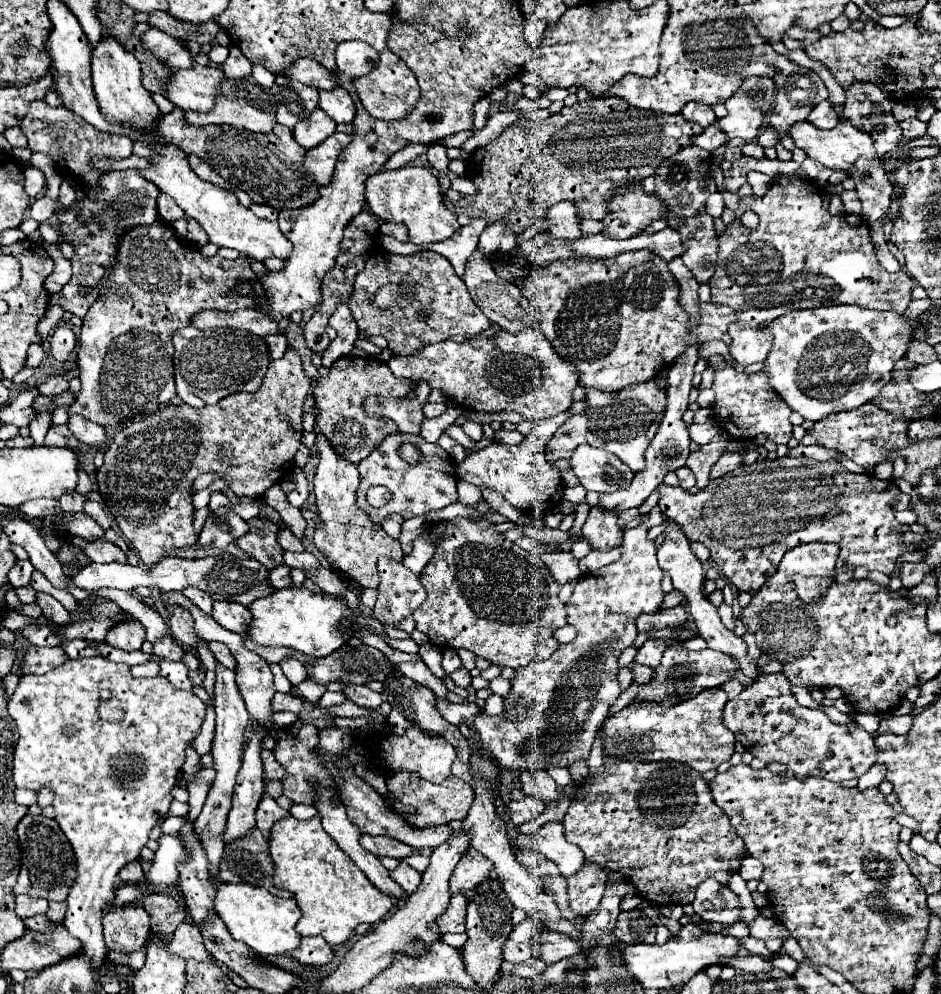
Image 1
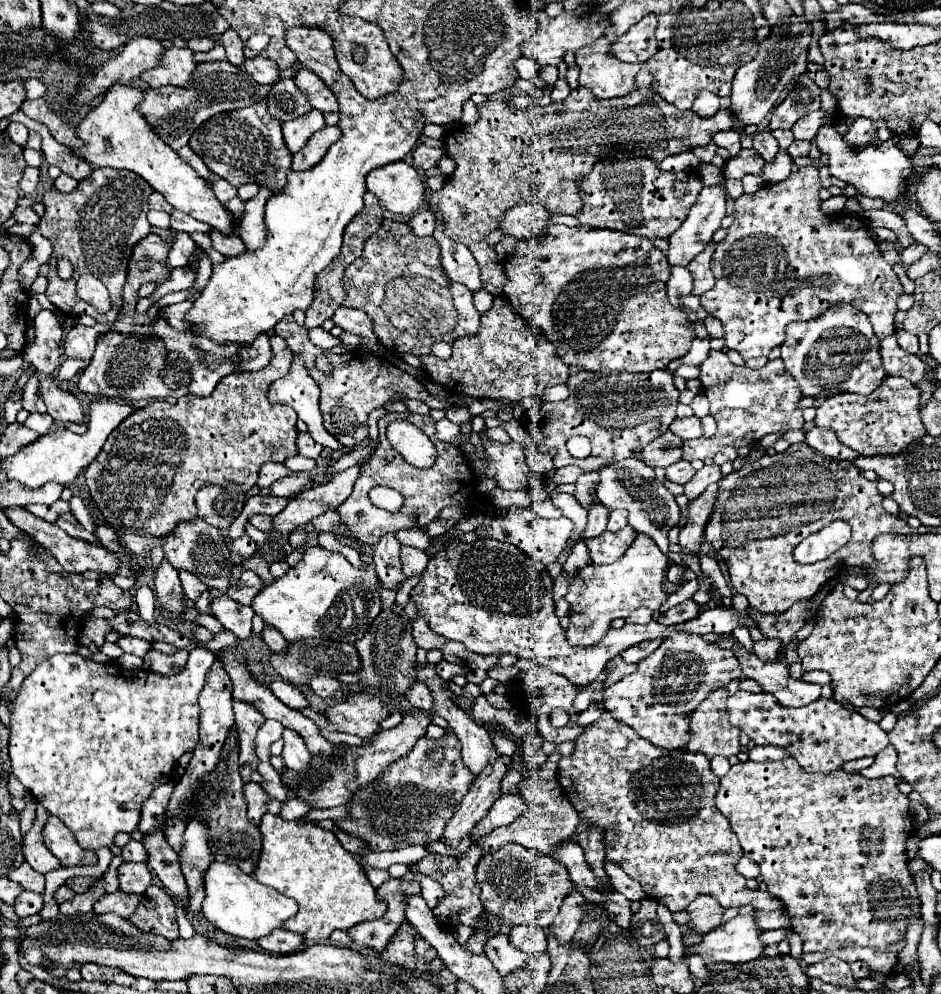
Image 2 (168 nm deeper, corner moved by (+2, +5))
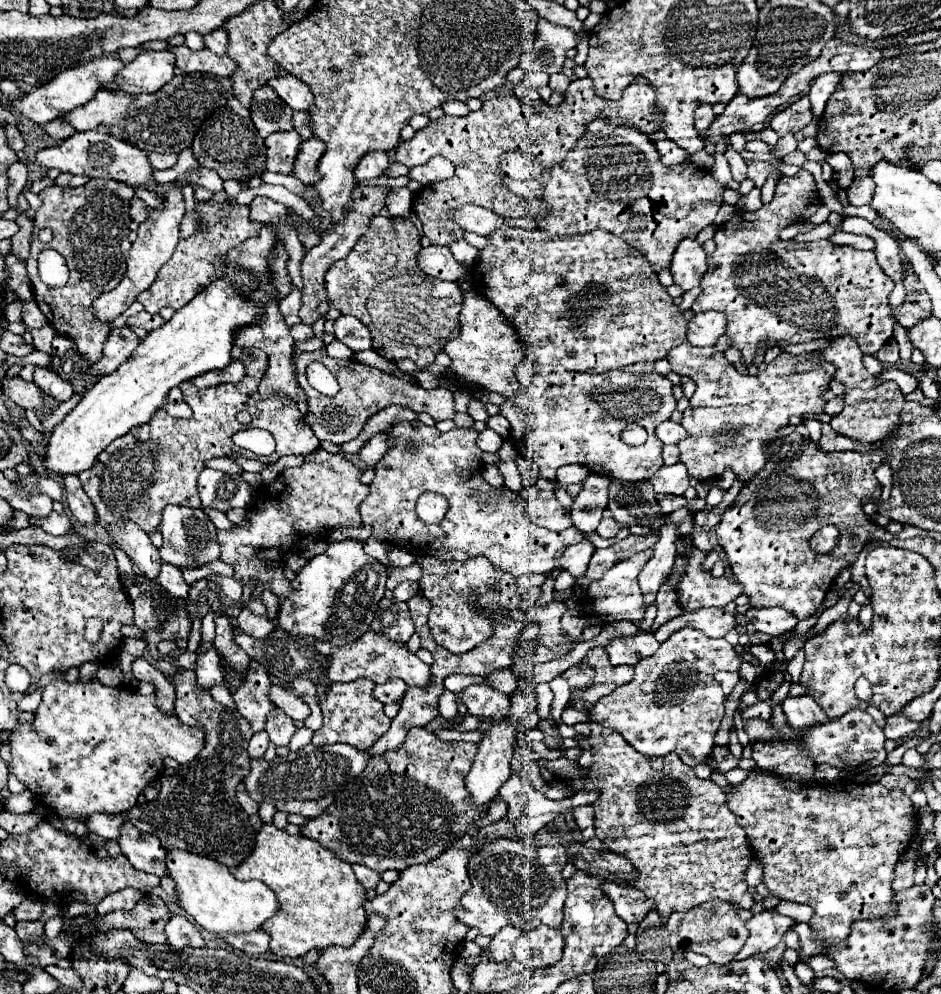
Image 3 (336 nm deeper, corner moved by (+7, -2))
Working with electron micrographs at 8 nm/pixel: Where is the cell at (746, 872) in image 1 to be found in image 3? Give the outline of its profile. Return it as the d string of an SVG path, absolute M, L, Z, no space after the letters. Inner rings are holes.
M752 860L752 864L746 870L746 884L748 884L748 888L756 888L760 884L760 878L762 878L762 864Z

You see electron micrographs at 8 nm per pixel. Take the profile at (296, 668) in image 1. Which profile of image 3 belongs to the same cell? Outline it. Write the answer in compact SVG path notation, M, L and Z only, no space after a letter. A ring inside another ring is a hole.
M246 606L242 608L242 612L240 612L240 616L238 616L238 626L240 626L240 630L242 630L244 634L256 636L256 638L260 638L260 640L264 640L264 638L276 628L276 624L274 624L272 620L268 620L268 618L264 618L264 616L254 616L254 614L250 614L250 612L246 610Z

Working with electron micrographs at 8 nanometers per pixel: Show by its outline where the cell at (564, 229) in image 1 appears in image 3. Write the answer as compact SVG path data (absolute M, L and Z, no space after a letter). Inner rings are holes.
M470 204L464 206L464 208L458 208L458 212L452 212L452 218L466 232L476 232L480 236L490 236L492 232L506 226L504 216L498 216L492 210L486 210L486 208L480 208L480 206L470 206Z

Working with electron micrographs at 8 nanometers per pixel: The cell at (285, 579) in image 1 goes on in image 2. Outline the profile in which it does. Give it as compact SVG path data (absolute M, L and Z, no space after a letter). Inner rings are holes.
M243 571L241 579L227 589L227 595L241 603L241 605L251 605L253 597L263 589L263 581L253 573L253 571Z

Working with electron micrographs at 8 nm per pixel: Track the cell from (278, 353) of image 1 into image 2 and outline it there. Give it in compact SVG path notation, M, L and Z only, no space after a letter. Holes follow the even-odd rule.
M259 335L251 345L241 347L241 369L239 371L259 371L271 361L271 345L267 335Z

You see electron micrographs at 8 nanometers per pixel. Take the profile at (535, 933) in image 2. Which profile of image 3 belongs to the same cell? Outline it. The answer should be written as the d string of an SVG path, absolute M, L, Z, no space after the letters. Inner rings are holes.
M504 926L490 942L490 954L492 958L496 958L498 962L504 960L512 960L512 944L522 936L522 932L514 926Z

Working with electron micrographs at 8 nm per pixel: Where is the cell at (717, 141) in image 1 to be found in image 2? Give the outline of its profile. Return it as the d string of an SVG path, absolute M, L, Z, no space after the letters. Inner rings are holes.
M729 129L729 131L723 131L723 133L715 133L713 143L719 145L719 147L725 147L731 153L731 157L737 157L739 151L741 151L739 133L735 129Z

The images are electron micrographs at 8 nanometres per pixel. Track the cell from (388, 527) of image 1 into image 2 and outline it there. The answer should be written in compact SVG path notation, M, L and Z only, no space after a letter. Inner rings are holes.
M413 527L413 529L401 529L395 535L399 537L399 541L403 545L411 545L411 547L417 547L421 551L425 551L429 547L429 543L431 543L429 535L423 529L417 529L417 527Z

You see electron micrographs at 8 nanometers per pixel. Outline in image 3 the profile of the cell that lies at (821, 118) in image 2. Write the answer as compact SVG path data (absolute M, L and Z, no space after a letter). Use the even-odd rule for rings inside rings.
M788 132L788 134L786 134L784 138L780 138L778 144L774 146L774 156L776 156L776 158L784 158L786 154L794 152L796 148L798 148L798 138L796 138L796 134Z

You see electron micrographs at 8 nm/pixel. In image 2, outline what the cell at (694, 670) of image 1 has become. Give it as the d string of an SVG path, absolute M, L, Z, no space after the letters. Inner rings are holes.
M671 633L659 649L637 665L637 671L625 675L619 683L605 689L605 707L621 723L633 727L643 739L661 749L683 749L689 741L689 717L697 705L713 691L729 685L731 679L741 677L741 663L731 649L721 649L717 643L707 643L697 633Z

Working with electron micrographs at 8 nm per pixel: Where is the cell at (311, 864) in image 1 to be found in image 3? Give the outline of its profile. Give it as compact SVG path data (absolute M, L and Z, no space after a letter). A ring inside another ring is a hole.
M264 824L256 836L256 846L252 850L252 856L244 860L244 864L236 866L232 874L238 880L262 880L266 886L274 890L278 896L278 912L268 924L264 924L264 930L270 934L270 950L278 956L298 958L304 956L312 948L324 948L324 946L350 946L356 942L362 932L366 930L366 912L364 902L366 888L358 884L352 868L348 862L334 856L334 852L322 848L316 840L306 836L290 836L286 830L278 830L274 824Z

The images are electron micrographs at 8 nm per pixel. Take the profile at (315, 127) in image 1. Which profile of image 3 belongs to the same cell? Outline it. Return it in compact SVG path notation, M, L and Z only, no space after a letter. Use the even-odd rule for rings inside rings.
M296 130L270 134L266 138L266 170L290 174L300 144L302 144L302 136Z

